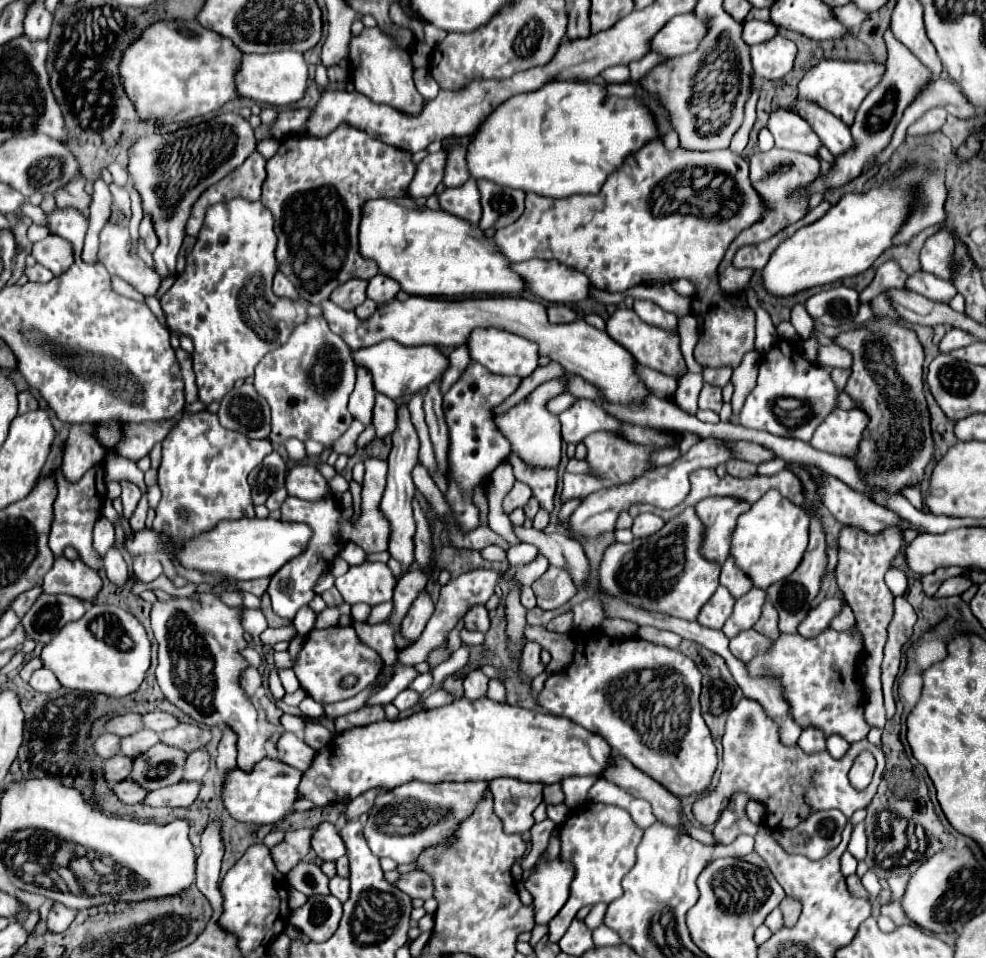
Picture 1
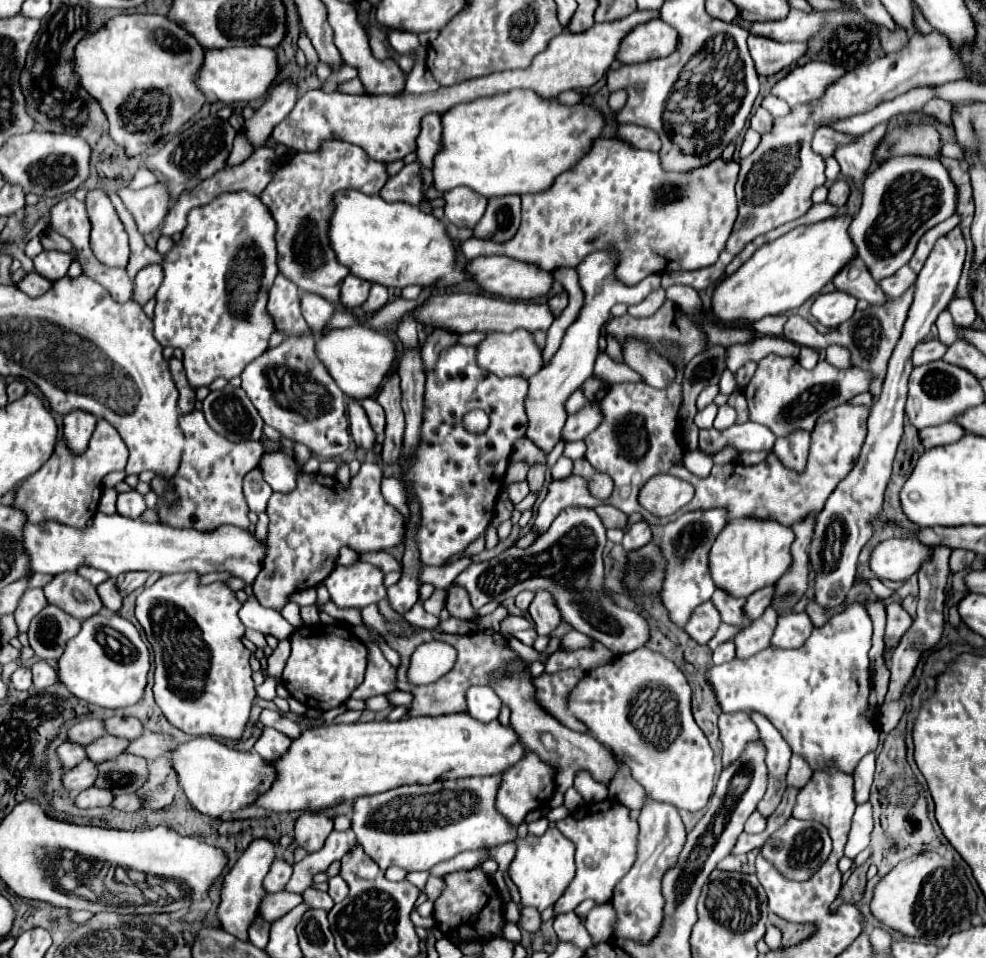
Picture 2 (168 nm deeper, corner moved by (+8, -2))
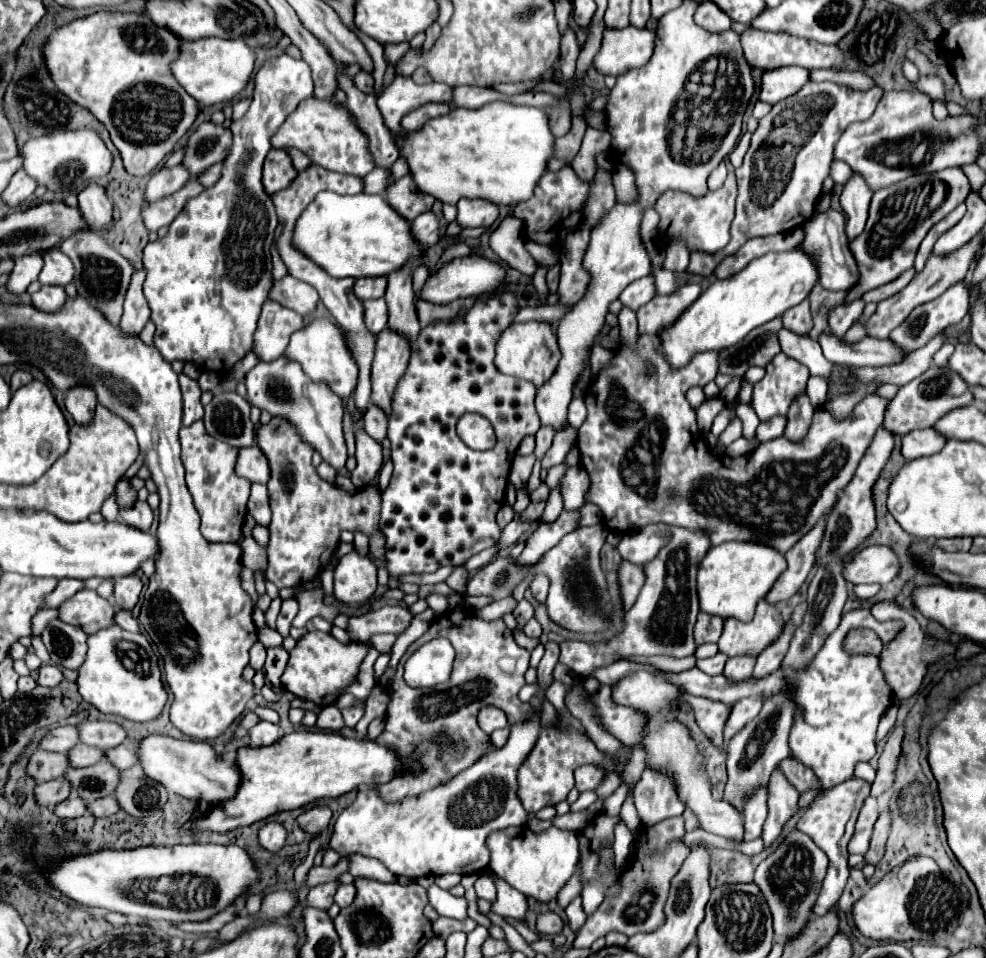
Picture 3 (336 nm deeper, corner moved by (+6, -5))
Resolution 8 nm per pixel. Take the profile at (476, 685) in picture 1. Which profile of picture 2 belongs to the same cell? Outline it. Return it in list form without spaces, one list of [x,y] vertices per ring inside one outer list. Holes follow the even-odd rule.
[[[472,685],[466,691],[466,703],[468,703],[468,713],[480,721],[496,719],[502,705],[494,689],[488,685]]]

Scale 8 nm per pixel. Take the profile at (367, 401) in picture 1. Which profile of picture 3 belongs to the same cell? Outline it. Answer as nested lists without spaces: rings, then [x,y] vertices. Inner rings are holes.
[[[362,428],[356,430],[356,468],[352,472],[352,482],[358,488],[368,486],[382,466],[382,448],[376,440],[372,440]]]

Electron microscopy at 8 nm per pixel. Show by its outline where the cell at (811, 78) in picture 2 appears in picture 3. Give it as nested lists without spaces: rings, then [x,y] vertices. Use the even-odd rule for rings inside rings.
[[[784,66],[784,68],[774,68],[766,70],[762,74],[762,84],[758,92],[758,100],[776,104],[776,100],[784,100],[798,92],[804,82],[808,84],[808,70],[800,66]]]

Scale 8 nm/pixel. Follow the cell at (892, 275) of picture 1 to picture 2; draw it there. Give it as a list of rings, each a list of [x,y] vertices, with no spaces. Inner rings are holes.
[[[918,155],[888,159],[866,177],[864,201],[850,225],[850,235],[858,245],[858,257],[866,263],[876,281],[890,277],[910,261],[918,239],[934,225],[948,219],[954,207],[956,187],[938,159]]]

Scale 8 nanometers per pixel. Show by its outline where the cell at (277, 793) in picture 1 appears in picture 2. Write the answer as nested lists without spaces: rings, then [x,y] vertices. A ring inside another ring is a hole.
[[[198,737],[188,743],[182,743],[178,745],[178,749],[168,753],[168,757],[174,763],[184,795],[200,813],[214,819],[220,819],[224,813],[238,813],[250,807],[276,781],[274,765],[262,759],[258,753],[230,749],[210,737]]]

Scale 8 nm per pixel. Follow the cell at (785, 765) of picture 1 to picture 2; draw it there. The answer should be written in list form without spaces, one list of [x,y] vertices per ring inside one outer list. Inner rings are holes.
[[[722,713],[718,719],[720,741],[722,741],[722,765],[732,765],[750,743],[756,743],[760,733],[758,727],[750,721],[748,713]]]

